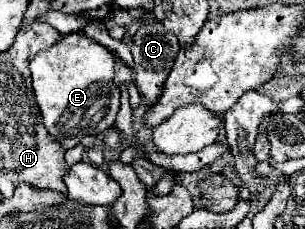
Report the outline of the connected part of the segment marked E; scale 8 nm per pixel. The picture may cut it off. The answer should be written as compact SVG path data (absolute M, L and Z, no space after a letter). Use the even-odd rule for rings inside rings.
M83 32L63 34L53 48L39 52L29 68L43 124L63 148L73 148L83 136L101 134L113 126L119 112L119 88L113 84L115 56L105 46Z

